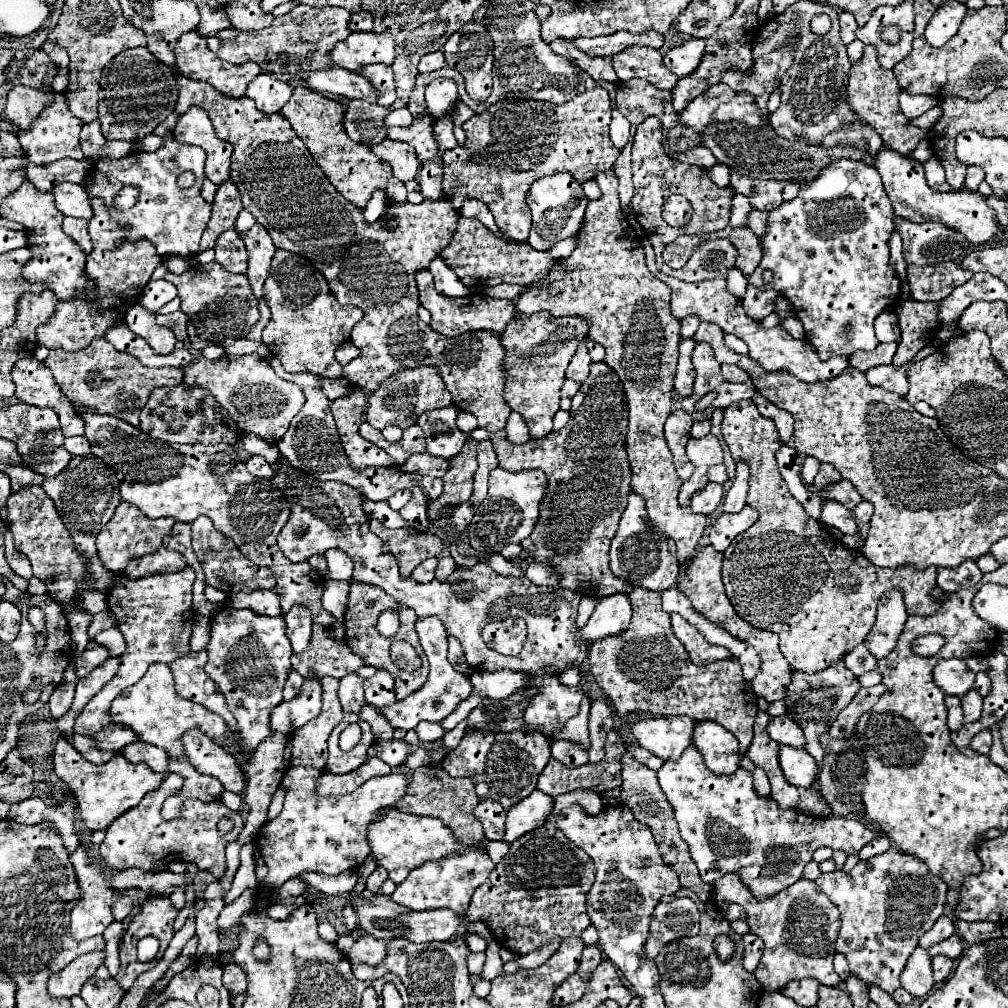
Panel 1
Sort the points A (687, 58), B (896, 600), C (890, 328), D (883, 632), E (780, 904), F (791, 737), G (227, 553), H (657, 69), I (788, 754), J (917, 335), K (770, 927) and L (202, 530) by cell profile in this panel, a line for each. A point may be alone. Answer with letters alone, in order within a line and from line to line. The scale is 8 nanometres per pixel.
A
B D
C
E K
F
G L
H
I
J

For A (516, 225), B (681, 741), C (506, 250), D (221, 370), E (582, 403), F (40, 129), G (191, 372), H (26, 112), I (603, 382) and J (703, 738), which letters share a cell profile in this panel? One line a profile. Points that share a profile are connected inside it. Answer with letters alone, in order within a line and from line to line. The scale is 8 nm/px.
A
B
C
D G
E I
F
H
J

